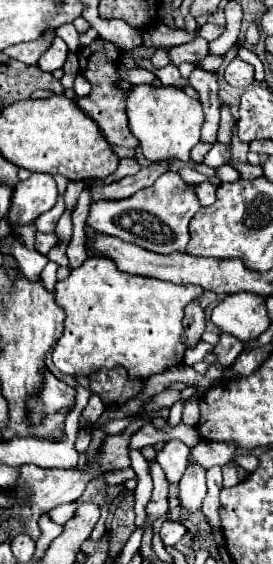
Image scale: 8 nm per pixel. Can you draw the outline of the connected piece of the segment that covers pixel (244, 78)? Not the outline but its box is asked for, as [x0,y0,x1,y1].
[223,58,255,88]

